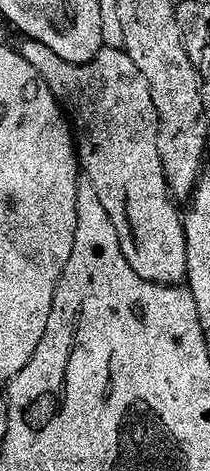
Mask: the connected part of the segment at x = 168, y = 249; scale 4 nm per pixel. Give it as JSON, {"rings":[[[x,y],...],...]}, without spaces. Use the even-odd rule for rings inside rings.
{"rings":[[[31,40],[21,43],[18,46],[20,55],[24,57],[26,64],[30,64],[30,68],[34,68],[34,72],[38,72],[46,88],[50,88],[74,131],[83,177],[90,184],[94,184],[98,200],[102,200],[102,208],[106,208],[106,216],[110,216],[110,221],[114,223],[114,232],[118,232],[122,256],[126,256],[130,268],[134,268],[134,272],[138,272],[142,280],[163,287],[181,285],[188,277],[184,220],[181,211],[176,211],[177,203],[164,179],[162,160],[158,156],[158,120],[146,76],[138,72],[134,60],[130,60],[130,56],[123,49],[105,48],[98,52],[93,62],[79,66],[59,58],[53,50],[46,48],[46,44]]]}

